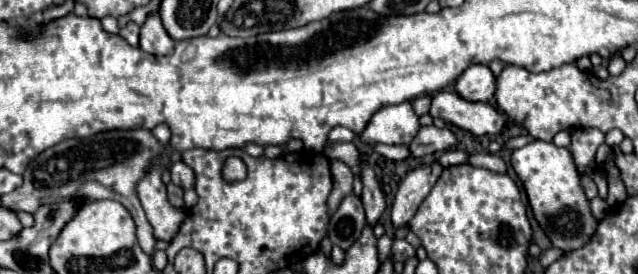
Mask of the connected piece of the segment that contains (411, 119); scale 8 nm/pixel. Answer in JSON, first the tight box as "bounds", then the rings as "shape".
{"bounds":[360,102,420,144],"shape":[[[408,102],[382,106],[360,132],[364,144],[408,144],[420,128],[416,114]]]}

